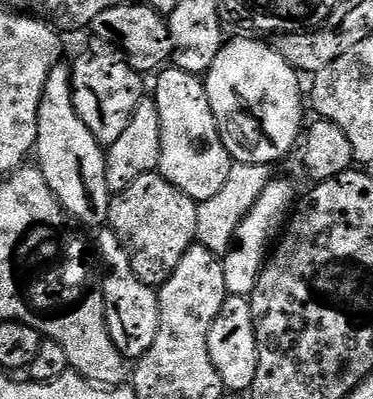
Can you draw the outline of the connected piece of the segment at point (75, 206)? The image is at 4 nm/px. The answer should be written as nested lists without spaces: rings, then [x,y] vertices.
[[[66,63],[56,64],[45,82],[37,118],[37,142],[33,152],[36,157],[39,155],[37,167],[45,174],[49,190],[53,190],[72,220],[83,226],[103,226],[108,223],[107,215],[113,194],[105,182],[107,154],[104,145],[93,138],[89,126],[81,122],[73,106],[71,69]]]

